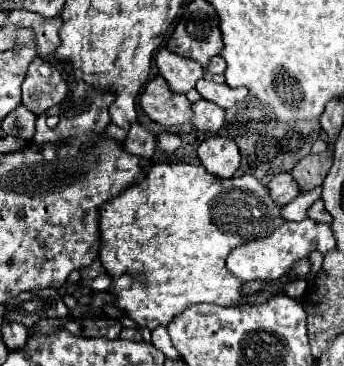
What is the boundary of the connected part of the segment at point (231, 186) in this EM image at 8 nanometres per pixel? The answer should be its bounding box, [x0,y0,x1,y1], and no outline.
[99,163,283,331]

